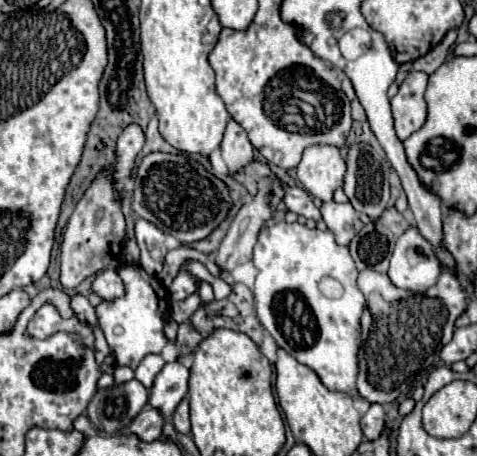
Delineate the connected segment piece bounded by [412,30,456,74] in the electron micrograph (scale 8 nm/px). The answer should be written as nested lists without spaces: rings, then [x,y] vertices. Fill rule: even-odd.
[[[450,30],[438,46],[434,46],[428,54],[420,56],[418,60],[414,60],[414,62],[412,62],[412,68],[414,68],[414,70],[422,70],[422,72],[426,72],[426,74],[432,74],[436,68],[440,68],[440,66],[444,64],[446,56],[448,56],[448,48],[450,48],[454,42],[456,42],[456,32]]]

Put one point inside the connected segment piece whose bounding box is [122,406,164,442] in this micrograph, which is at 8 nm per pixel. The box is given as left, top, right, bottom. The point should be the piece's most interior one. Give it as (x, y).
(148, 424)

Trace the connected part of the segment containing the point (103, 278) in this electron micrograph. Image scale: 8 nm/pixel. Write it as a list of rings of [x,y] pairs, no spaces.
[[[110,268],[110,270],[102,270],[100,274],[96,274],[96,278],[92,282],[92,290],[102,300],[114,300],[124,294],[124,284],[122,284],[120,276],[116,274],[116,270]]]

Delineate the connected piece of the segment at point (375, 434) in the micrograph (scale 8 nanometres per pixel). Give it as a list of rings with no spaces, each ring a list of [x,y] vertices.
[[[370,404],[370,410],[362,416],[362,432],[368,440],[376,440],[380,438],[382,430],[384,430],[384,424],[386,424],[386,412],[380,404]]]

